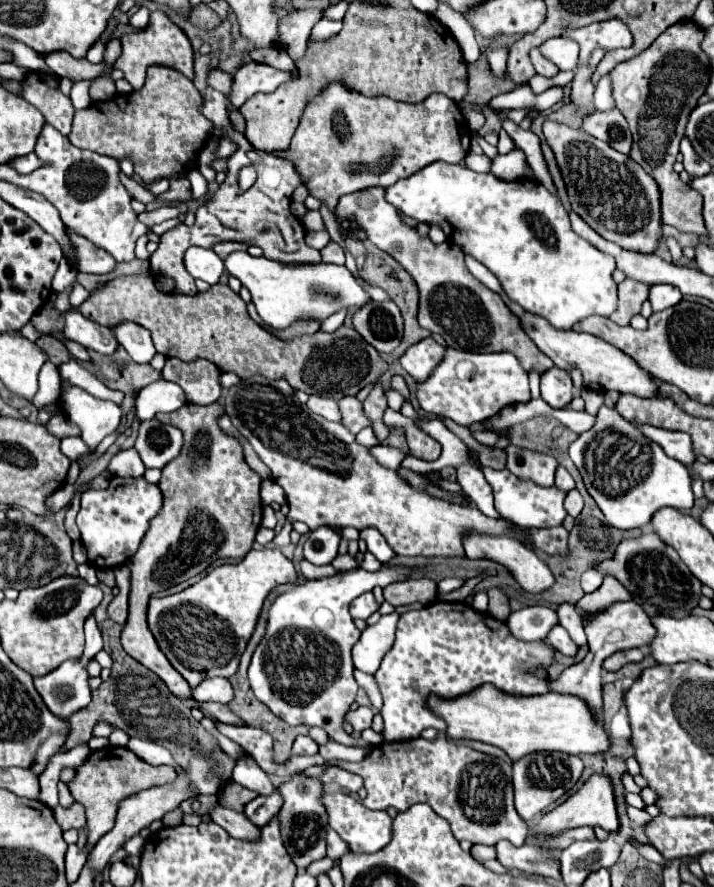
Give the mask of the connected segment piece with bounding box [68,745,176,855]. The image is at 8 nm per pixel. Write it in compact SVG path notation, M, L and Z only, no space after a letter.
M110 745L106 749L92 751L90 757L76 769L74 779L68 783L68 789L70 789L72 797L80 805L84 805L84 809L86 809L88 839L86 839L84 853L90 855L90 851L96 847L98 839L114 827L116 807L122 799L126 799L128 795L134 795L138 791L144 791L144 789L152 789L152 787L158 787L158 785L164 785L164 783L172 783L174 779L176 779L176 769L174 767L168 767L168 765L152 767L146 761L142 761L140 757L136 757L126 747L112 747Z

